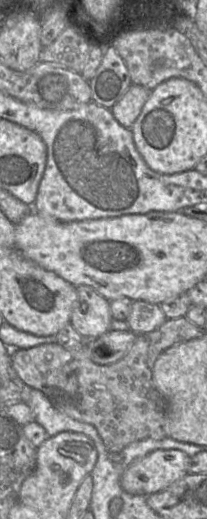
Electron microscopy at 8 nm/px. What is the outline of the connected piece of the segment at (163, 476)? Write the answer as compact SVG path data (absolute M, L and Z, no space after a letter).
M155 450L127 467L121 487L132 495L157 493L188 474L188 462L189 456L180 450Z

